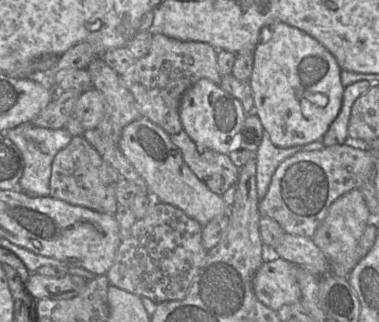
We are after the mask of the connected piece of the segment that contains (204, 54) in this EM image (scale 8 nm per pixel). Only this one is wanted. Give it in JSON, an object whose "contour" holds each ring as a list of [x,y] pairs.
{"contour":[[[153,34],[148,54],[135,62],[121,75],[132,93],[142,116],[163,128],[169,135],[183,130],[179,107],[184,93],[201,78],[219,85],[216,48],[206,42],[180,41],[163,34]]]}

